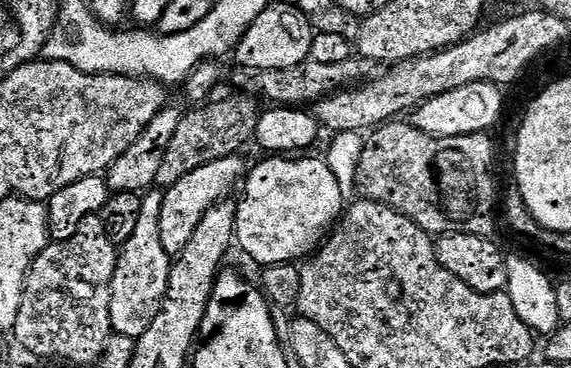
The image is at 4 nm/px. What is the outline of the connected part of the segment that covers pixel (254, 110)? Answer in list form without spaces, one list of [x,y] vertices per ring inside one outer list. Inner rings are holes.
[[[234,94],[232,98],[213,102],[203,105],[203,110],[187,111],[178,124],[178,130],[174,132],[158,170],[155,185],[159,189],[167,190],[186,174],[193,173],[210,162],[235,155],[240,150],[239,147],[255,135],[260,106],[257,106],[259,103],[253,97]]]

